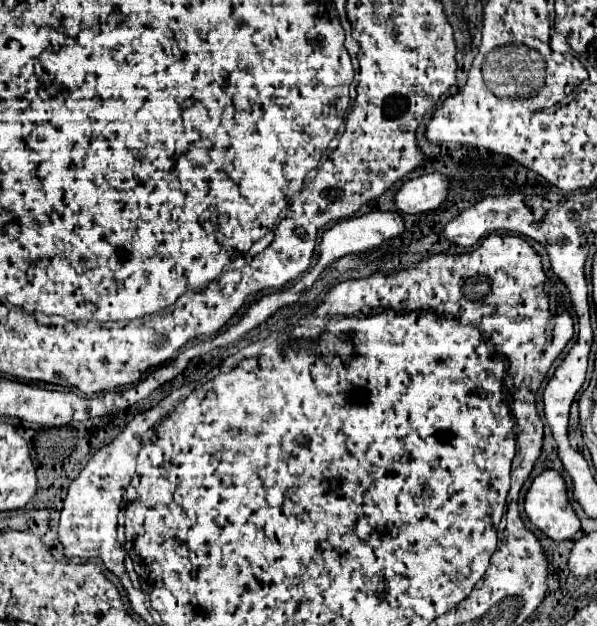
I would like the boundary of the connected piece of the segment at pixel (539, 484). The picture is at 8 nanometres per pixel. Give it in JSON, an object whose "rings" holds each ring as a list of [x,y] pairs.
{"rings":[[[544,471],[540,473],[528,493],[526,493],[526,499],[524,499],[524,511],[530,519],[530,523],[540,529],[548,539],[552,541],[564,541],[564,539],[570,539],[578,529],[580,529],[580,519],[576,517],[570,501],[568,501],[568,493],[566,493],[566,483],[564,479],[556,473],[556,471]]]}

